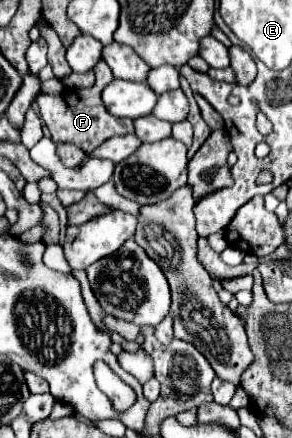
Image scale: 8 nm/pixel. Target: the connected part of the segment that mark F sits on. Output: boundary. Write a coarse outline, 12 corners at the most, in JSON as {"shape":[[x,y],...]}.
{"shape":[[104,60],[95,85],[39,95],[39,115],[55,143],[91,153],[113,135],[133,133],[113,117],[101,91],[113,81]]}

